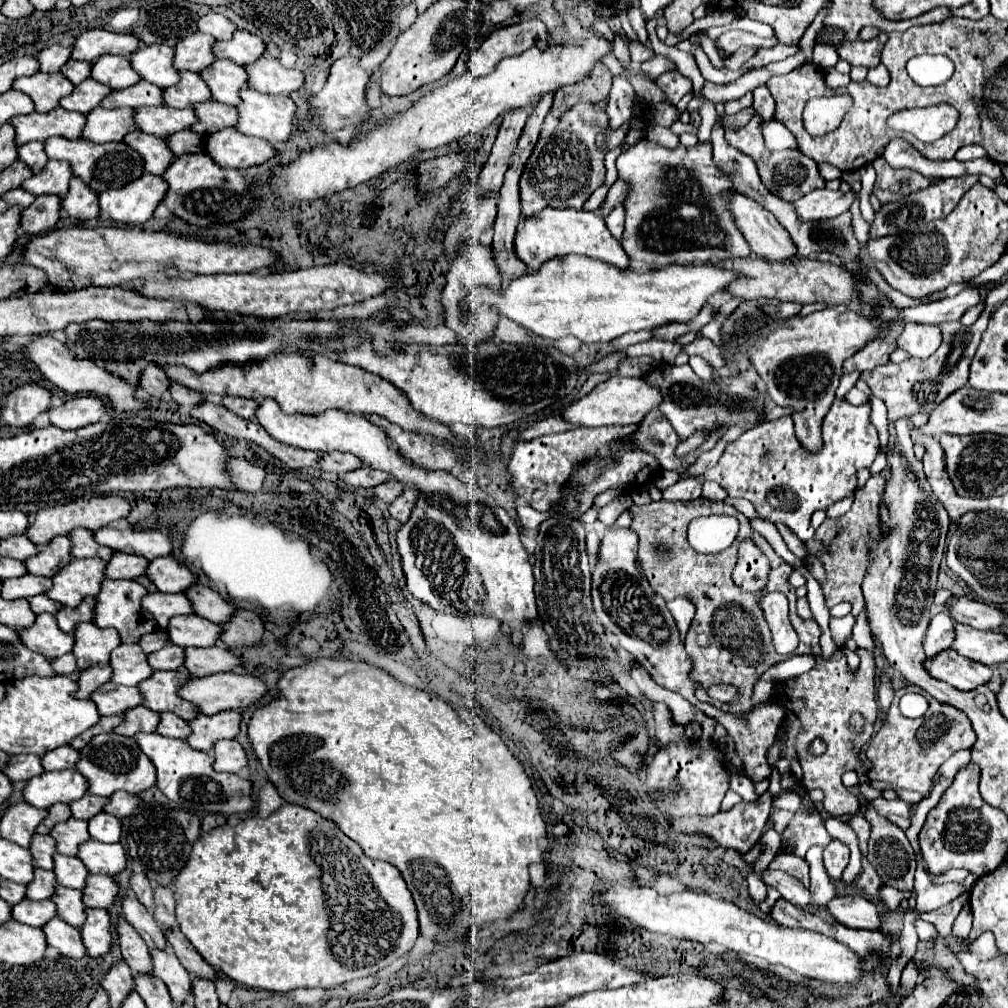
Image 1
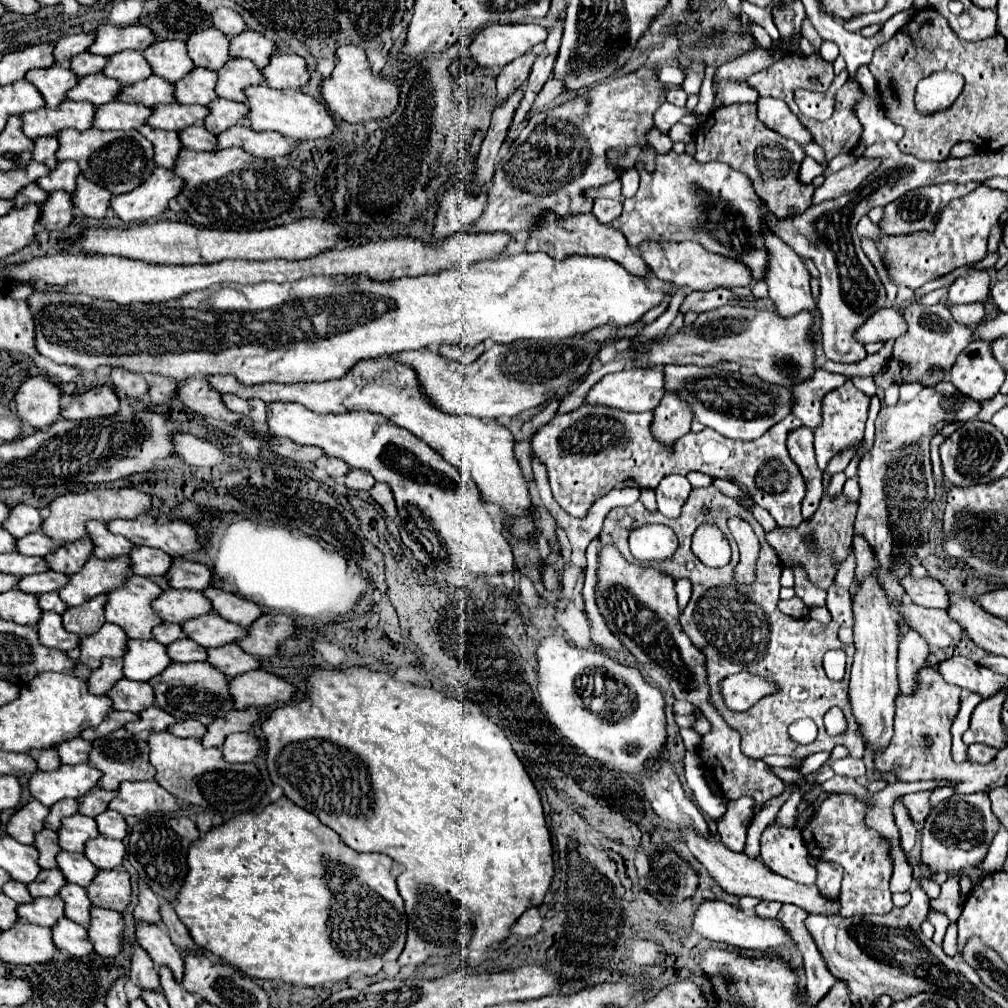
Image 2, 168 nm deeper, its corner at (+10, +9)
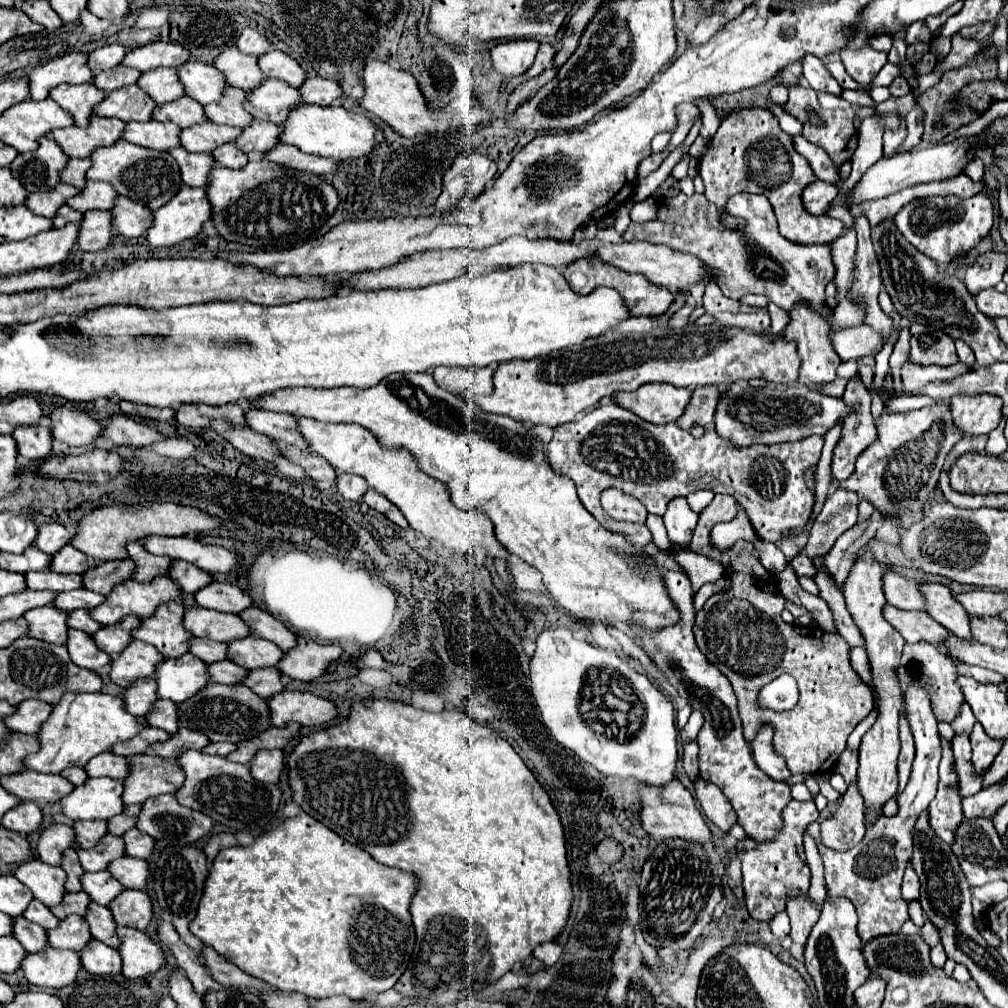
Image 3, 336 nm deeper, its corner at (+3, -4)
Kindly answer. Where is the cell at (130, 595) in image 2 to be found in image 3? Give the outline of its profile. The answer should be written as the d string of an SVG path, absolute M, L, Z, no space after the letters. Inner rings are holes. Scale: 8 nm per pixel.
M169 601L155 611L155 617L143 619L143 629L135 633L135 639L151 643L163 653L163 657L181 657L189 651L189 641L193 635L183 627L185 607L181 603Z

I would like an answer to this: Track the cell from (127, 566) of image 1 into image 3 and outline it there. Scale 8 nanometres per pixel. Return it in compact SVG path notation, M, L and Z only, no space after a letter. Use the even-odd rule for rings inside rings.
M175 561L169 577L175 577L175 581L179 581L179 585L183 585L185 593L191 593L191 595L213 583L211 573L207 573L205 569L199 569L197 565L191 565L187 561Z

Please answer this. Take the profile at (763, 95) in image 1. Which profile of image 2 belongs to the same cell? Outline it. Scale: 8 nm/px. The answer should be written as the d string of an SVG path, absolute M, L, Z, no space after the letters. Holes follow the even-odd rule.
M758 98L756 106L758 106L758 118L774 132L792 138L798 144L806 144L812 140L810 132L798 122L798 118L790 112L790 108L782 100Z

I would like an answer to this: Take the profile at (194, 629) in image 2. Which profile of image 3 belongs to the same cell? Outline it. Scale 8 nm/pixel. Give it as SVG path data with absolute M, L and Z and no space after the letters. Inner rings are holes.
M249 637L229 643L231 649L231 661L237 665L243 665L247 669L265 669L275 667L279 659L283 659L285 651L279 649L275 643L261 639L261 637Z

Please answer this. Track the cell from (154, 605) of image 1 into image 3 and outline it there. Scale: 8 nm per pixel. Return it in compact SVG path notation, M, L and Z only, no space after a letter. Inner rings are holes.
M199 605L187 609L187 617L183 623L187 625L187 629L191 629L191 633L195 633L195 637L211 637L213 641L223 643L253 635L239 615L219 613Z

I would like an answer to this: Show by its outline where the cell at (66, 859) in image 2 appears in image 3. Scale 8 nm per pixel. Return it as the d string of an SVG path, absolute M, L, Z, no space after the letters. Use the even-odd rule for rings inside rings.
M109 871L83 875L83 891L89 893L89 897L99 905L109 905L123 889L125 887Z

